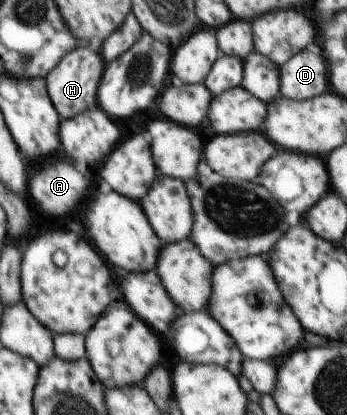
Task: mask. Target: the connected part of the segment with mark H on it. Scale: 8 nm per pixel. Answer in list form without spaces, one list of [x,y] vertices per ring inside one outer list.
[[[84,44],[66,53],[60,63],[47,75],[45,82],[48,95],[61,119],[72,119],[90,107],[98,107],[97,91],[106,64],[96,44]]]

